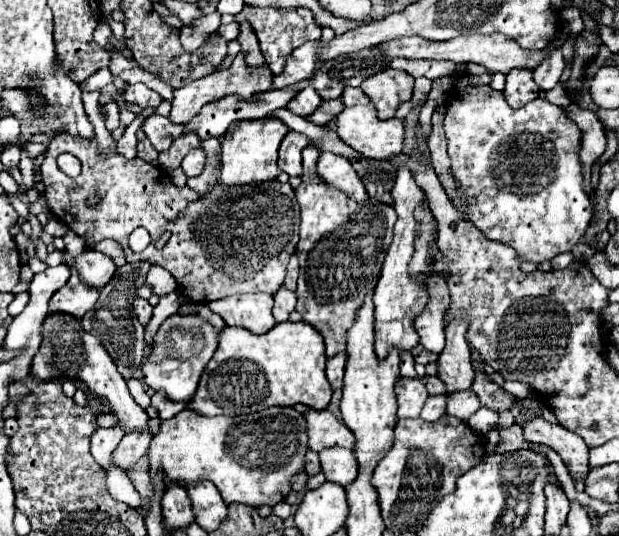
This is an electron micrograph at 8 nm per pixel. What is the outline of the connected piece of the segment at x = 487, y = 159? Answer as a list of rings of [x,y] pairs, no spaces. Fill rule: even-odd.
[[[453,76],[455,84],[447,100],[445,134],[453,176],[471,200],[467,208],[469,218],[485,238],[515,248],[523,260],[541,264],[561,252],[569,252],[585,236],[593,216],[589,194],[583,188],[583,164],[579,158],[583,130],[567,118],[563,108],[547,100],[535,98],[521,108],[511,108],[503,92],[491,86],[471,86],[463,76]]]

